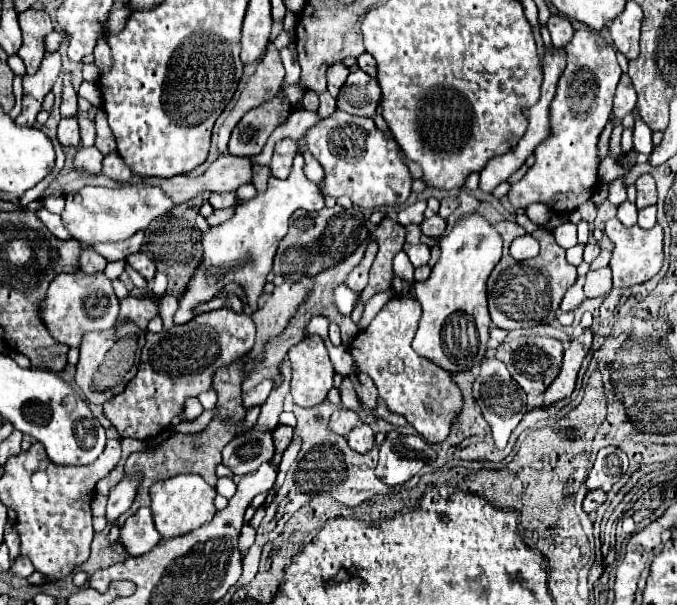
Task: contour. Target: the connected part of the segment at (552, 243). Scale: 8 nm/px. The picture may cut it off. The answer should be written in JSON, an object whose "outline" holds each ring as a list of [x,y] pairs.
{"outline":[[[499,221],[497,231],[503,237],[503,259],[491,271],[487,281],[489,313],[491,321],[499,329],[519,329],[535,323],[553,323],[559,311],[559,303],[567,289],[575,283],[577,271],[565,261],[565,249],[557,245],[555,237],[547,229],[535,229],[533,237],[541,243],[541,251],[535,259],[515,261],[509,253],[509,245],[515,237],[525,235],[525,229],[515,221]]]}

